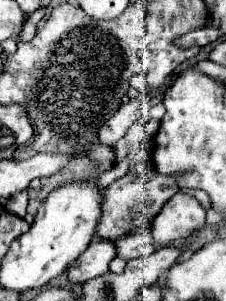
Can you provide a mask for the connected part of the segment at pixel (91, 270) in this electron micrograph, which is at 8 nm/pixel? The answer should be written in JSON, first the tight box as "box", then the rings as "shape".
{"box":[68,237,116,285],"shape":[[[94,237],[90,241],[88,249],[68,269],[68,283],[82,285],[88,279],[104,275],[108,271],[108,263],[114,257],[116,257],[114,243],[110,243],[110,241],[96,241],[96,237]]]}

